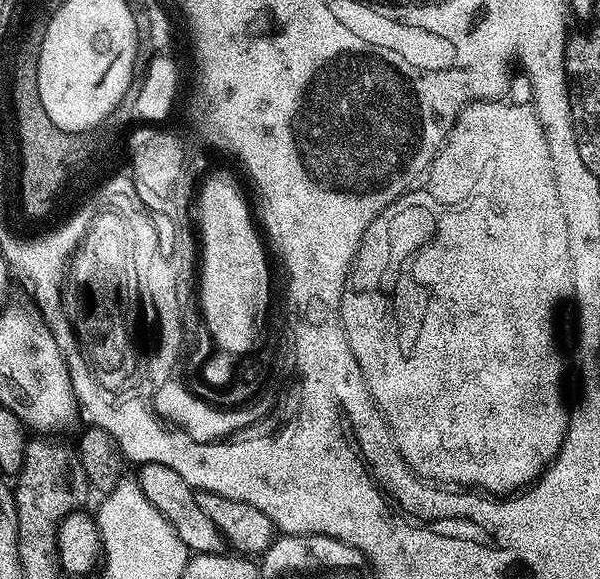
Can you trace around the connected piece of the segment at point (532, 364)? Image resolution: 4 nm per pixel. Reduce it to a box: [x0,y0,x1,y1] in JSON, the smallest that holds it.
[339,99,573,495]

